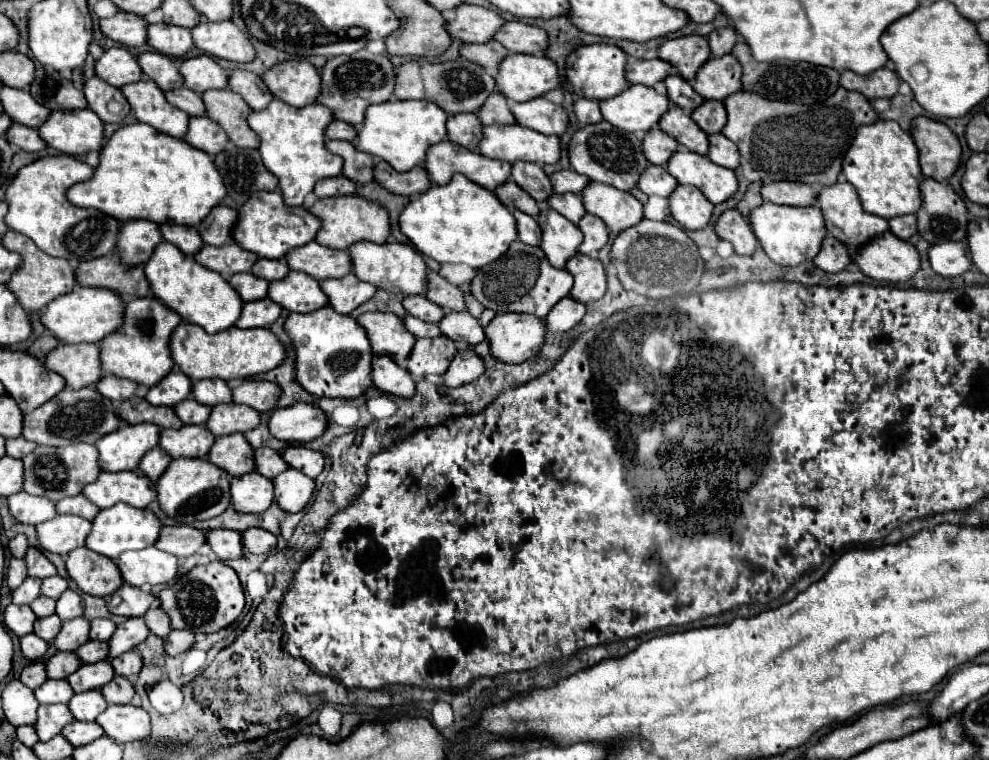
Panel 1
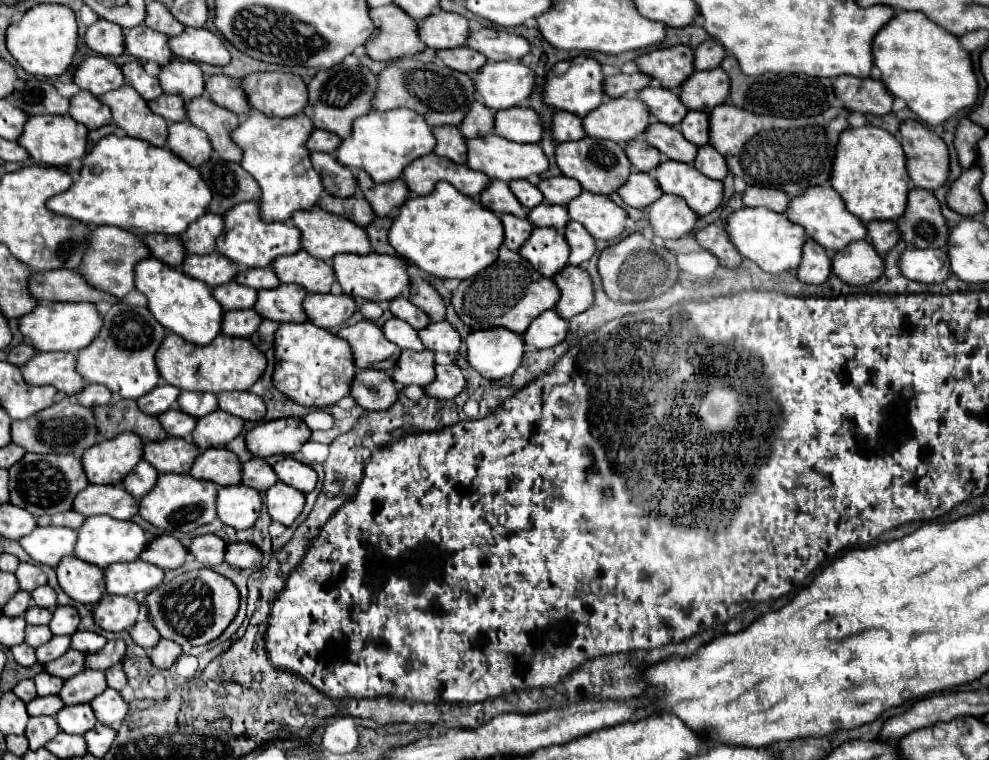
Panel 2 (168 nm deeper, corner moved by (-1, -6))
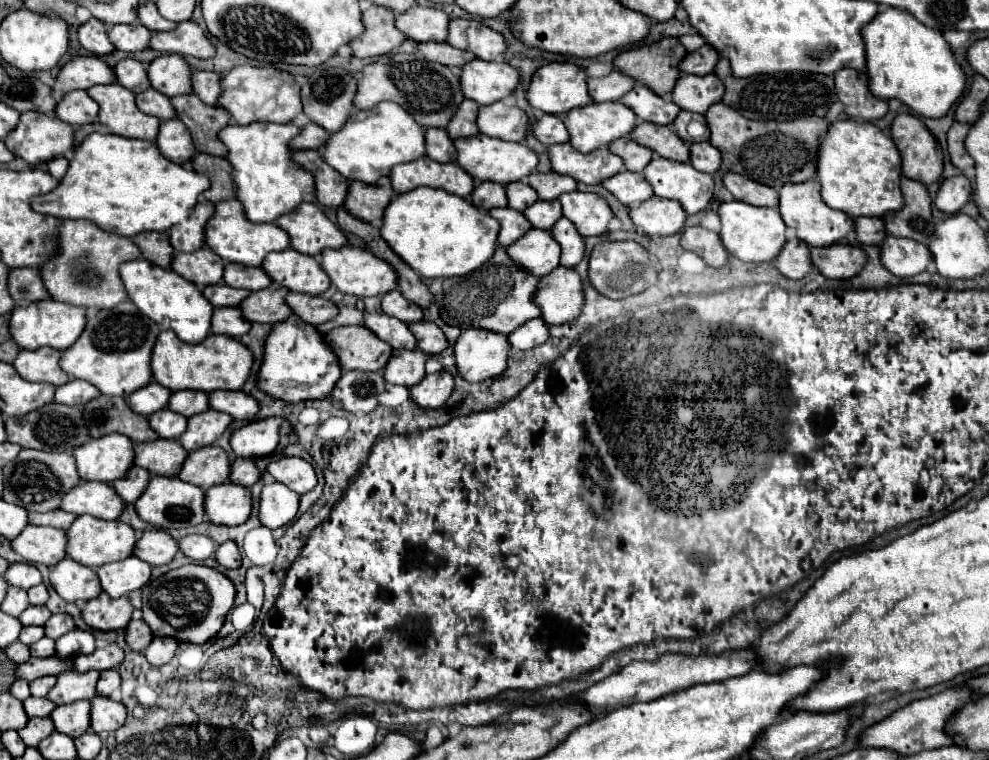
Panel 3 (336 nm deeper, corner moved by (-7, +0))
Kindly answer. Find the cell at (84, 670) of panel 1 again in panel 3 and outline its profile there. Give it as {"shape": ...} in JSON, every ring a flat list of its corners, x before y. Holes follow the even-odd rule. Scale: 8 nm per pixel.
{"shape":[[62,672,58,674,56,686,48,692,48,698,56,704,72,704,76,700,92,700,96,682,98,682,98,672]]}

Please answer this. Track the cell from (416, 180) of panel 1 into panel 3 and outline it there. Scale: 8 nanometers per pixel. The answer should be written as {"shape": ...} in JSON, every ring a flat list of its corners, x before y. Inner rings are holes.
{"shape":[[380,178,376,184,360,184,350,182,348,194,344,198,344,206,350,212,350,216,364,220,368,224,380,226,382,214,392,200,394,192,390,186,390,178]]}

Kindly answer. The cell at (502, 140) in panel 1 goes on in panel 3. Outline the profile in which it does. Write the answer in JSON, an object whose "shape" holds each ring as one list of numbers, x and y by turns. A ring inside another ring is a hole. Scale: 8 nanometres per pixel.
{"shape":[[482,134,454,140,454,146,456,146,456,164,462,170,466,170,476,182,486,182,486,180,498,182,498,184,518,182,520,178,526,178,526,176,512,176,512,174,530,174,538,164,538,156,526,144,494,140]]}

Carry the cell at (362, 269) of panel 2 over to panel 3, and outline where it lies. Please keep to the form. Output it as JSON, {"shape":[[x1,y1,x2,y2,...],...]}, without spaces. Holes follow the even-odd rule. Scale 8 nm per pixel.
{"shape":[[342,246,342,248,324,248,322,250,322,270,328,274,330,282,336,286,338,292,342,294,354,294,354,296,378,296,386,294,396,288,396,274,390,268,390,264,376,256,372,252,356,248,356,246]]}

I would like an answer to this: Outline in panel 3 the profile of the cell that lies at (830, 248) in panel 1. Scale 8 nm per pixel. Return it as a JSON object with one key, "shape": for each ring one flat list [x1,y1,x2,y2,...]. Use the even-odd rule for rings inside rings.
{"shape":[[792,238,784,244,782,252,772,260,772,266,790,280,802,280,812,270,810,248,798,238]]}

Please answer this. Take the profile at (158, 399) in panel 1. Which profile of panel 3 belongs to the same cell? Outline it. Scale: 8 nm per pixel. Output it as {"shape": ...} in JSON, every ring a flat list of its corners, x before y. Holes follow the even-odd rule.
{"shape":[[150,382,148,386,132,392,128,396,128,404,130,404,132,412,138,412,142,416,150,416,156,410,166,408,168,398,170,398,170,390,168,388,162,388,160,384]]}

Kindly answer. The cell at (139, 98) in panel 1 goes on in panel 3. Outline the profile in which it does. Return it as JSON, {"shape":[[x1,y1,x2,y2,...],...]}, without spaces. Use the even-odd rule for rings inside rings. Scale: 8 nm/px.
{"shape":[[120,84,94,86,86,90,92,100,98,102,98,122,108,126,112,134,124,138,140,138,140,140,156,140,160,120,154,116,146,116,134,104,134,94]]}

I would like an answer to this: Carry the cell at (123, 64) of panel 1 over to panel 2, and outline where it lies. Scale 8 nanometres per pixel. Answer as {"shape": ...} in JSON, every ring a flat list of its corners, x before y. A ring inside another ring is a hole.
{"shape":[[88,56,76,70,74,70,74,82,96,96,106,94,110,90,116,90,124,86,126,78,122,74,122,68,104,56]]}

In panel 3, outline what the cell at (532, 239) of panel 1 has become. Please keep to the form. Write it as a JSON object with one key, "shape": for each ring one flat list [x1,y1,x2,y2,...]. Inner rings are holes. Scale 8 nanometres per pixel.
{"shape":[[492,208,488,214,500,222,498,244,502,244,504,248,514,244,520,236,524,236,532,228,528,220,522,216,522,212,512,208]]}

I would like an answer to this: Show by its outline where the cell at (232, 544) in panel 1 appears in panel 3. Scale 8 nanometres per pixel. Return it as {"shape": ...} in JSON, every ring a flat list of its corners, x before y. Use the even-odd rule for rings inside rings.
{"shape":[[192,534,192,536,184,536,180,542,178,542,178,548,184,556,196,560,196,562,202,562,210,556,214,556,214,550,216,550,216,542,210,540,208,536,200,536,200,534]]}

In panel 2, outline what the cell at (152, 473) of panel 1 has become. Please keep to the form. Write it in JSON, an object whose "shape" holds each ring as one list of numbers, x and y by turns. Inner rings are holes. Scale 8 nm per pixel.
{"shape":[[140,460,134,470,124,478,124,488,136,498,140,500,144,494,148,494,158,482,158,474,156,470,152,470,152,466,148,466,148,462]]}

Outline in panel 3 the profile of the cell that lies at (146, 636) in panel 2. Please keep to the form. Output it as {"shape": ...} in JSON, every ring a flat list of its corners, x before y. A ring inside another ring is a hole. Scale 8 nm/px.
{"shape":[[130,620,130,624,126,626,126,644,134,652,144,652,152,638,152,630,144,620]]}

